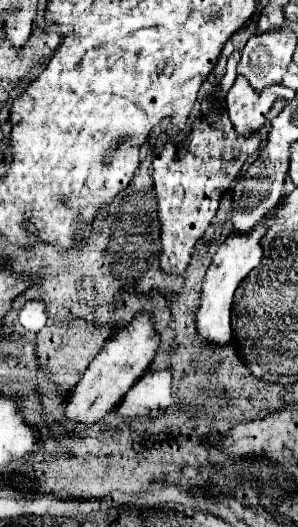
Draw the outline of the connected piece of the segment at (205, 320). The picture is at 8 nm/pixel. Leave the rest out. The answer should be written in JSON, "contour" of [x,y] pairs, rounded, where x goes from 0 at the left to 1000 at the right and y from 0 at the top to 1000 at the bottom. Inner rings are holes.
{"contour":[[[913,400],[899,412],[886,412],[886,419],[872,427],[859,427],[859,435],[846,435],[846,442],[832,442],[832,450],[799,450],[799,442],[772,442],[758,450],[758,457],[732,469],[732,476],[711,488],[711,503],[698,507],[698,518],[685,526],[678,537],[678,564],[671,564],[671,586],[658,594],[658,620],[664,632],[678,639],[691,639],[698,647],[738,651],[738,655],[779,655],[779,567],[785,567],[785,552],[799,548],[799,541],[812,537],[812,529],[872,499],[879,488],[879,450],[899,435],[899,427],[926,416],[926,404]]]}

